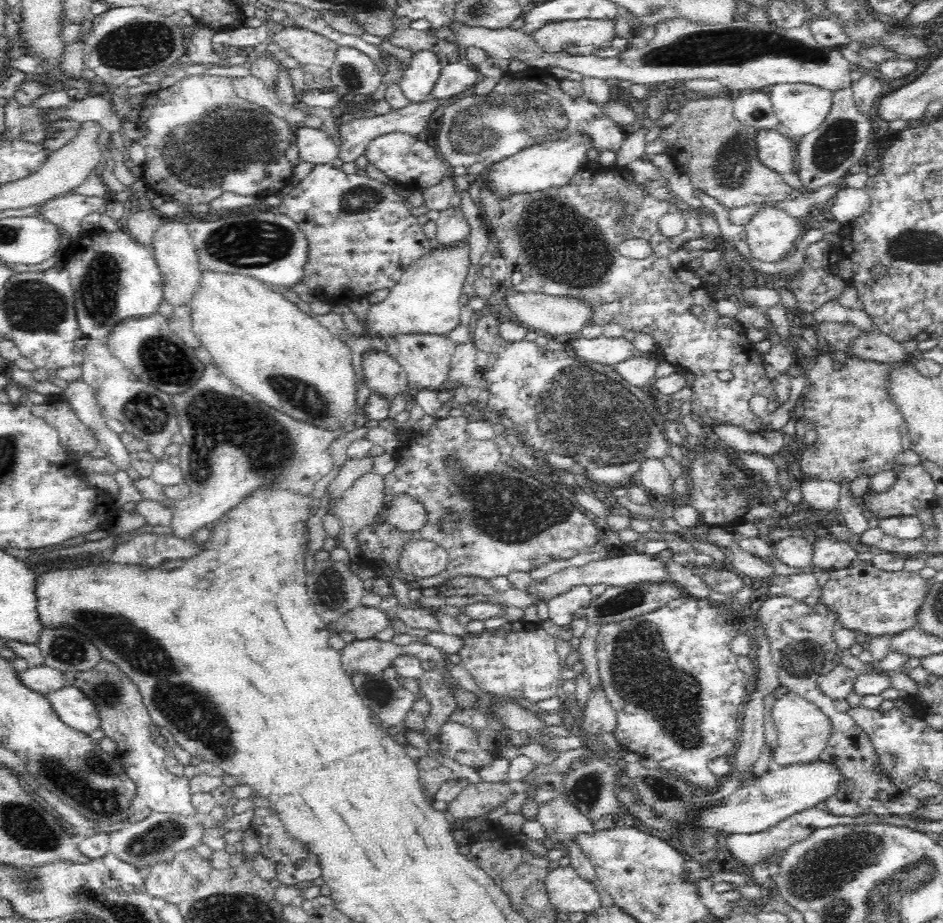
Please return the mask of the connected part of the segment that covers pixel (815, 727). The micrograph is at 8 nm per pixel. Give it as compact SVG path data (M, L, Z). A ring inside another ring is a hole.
M782 690L778 692L778 700L773 704L772 716L777 730L777 745L773 748L773 764L775 766L784 767L820 761L820 754L828 746L828 740L832 735L832 721L820 707L799 694Z

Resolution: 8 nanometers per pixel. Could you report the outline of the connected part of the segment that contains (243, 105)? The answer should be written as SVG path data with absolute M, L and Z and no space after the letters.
M186 76L170 88L154 92L144 100L137 124L144 130L140 145L147 155L141 179L147 190L162 197L170 196L176 201L196 206L201 202L210 203L224 192L264 197L290 184L293 168L286 159L286 152L294 136L291 125L268 109L234 93L234 86L226 76Z

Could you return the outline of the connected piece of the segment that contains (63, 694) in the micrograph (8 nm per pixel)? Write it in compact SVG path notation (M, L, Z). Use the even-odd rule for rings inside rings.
M66 686L46 697L52 701L54 712L61 721L71 729L87 734L100 729L101 714L97 703L77 686Z

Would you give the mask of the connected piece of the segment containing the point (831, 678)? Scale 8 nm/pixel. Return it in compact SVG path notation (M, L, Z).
M838 663L830 672L816 677L816 686L822 694L832 698L834 701L846 698L846 695L853 690L856 682L857 672Z

